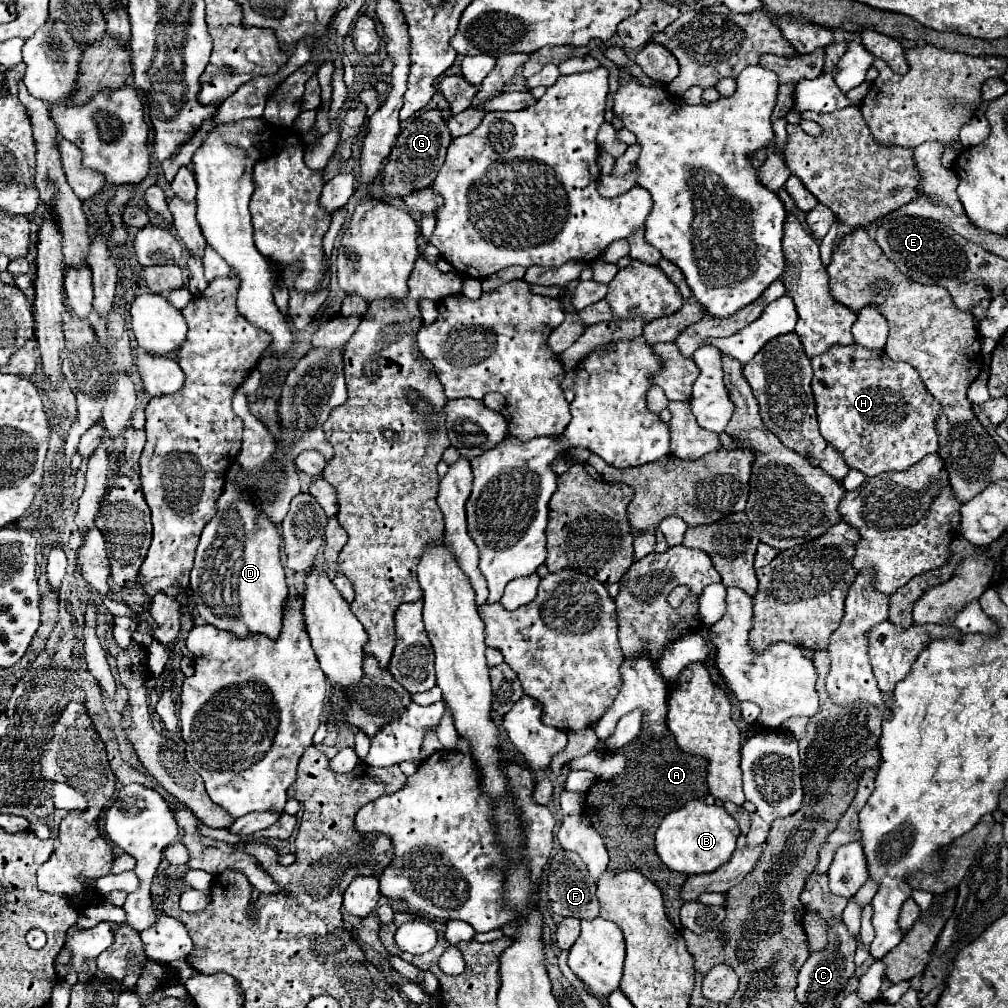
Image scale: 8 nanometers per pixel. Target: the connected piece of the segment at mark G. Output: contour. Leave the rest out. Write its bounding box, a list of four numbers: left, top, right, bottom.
[384,109,452,197]

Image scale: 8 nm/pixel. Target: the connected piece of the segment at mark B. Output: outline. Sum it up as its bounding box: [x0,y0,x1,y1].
[656,801,740,875]

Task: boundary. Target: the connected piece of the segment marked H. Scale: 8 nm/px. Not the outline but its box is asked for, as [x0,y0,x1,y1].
[812,343,942,477]

